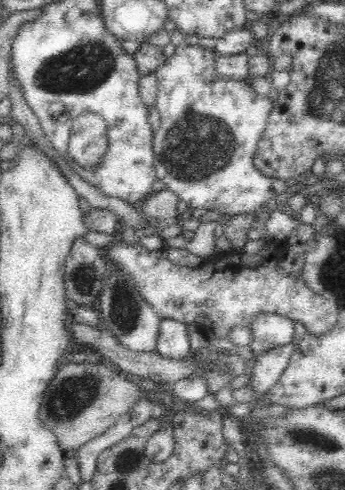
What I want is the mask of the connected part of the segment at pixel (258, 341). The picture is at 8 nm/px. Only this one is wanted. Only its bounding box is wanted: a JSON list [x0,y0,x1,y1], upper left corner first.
[249,314,294,357]

